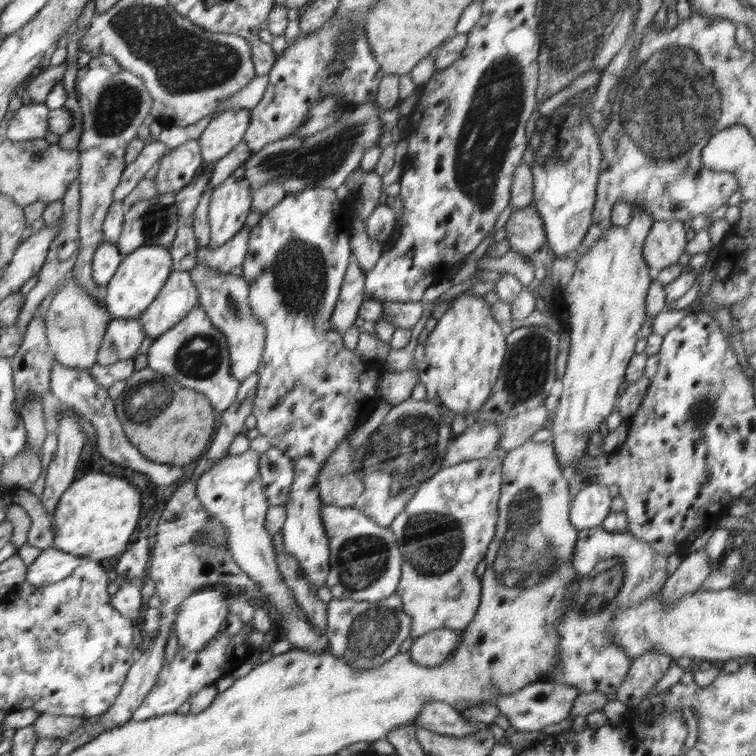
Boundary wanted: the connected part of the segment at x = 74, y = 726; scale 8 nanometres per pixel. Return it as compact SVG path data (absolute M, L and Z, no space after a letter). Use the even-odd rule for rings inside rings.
M40 713L40 716L33 722L35 731L40 739L61 739L66 740L71 734L78 732L83 726L83 717L54 716L53 714Z

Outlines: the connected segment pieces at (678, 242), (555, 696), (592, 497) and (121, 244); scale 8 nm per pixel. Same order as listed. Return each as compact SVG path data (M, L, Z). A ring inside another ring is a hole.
M683 221L654 222L643 246L643 257L651 278L656 279L662 269L676 264L687 244Z
M540 680L525 686L514 694L499 694L496 706L501 714L504 714L510 721L511 732L522 734L530 731L533 733L535 730L540 731L545 726L556 724L570 716L569 712L578 695L579 692L575 686Z
M594 483L585 484L582 490L572 497L569 521L576 530L596 528L611 513L610 507L614 489Z
M157 194L154 198L133 204L125 211L116 245L123 257L140 246L158 244L169 249L180 223L176 204L161 204Z

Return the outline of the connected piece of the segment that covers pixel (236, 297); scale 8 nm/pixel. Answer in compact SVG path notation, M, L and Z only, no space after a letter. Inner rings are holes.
M196 262L194 268L189 270L192 282L199 292L198 305L201 306L212 321L226 337L229 346L230 373L238 380L246 379L256 372L262 363L262 354L265 347L265 326L254 316L249 305L249 288L247 282L238 275L228 275L211 270Z

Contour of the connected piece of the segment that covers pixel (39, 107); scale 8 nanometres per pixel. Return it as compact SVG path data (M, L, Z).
M43 102L24 103L6 122L8 140L29 141L48 132L50 109Z

